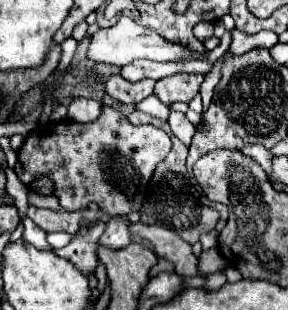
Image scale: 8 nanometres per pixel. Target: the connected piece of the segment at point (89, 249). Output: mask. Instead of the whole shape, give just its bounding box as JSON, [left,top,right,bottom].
[54,223,104,275]

